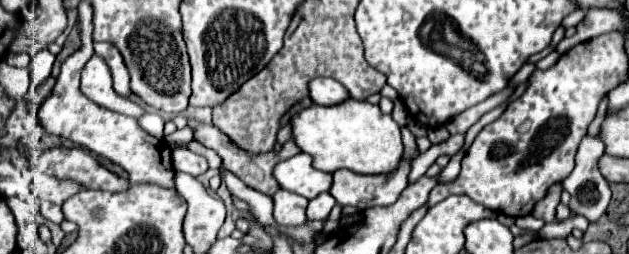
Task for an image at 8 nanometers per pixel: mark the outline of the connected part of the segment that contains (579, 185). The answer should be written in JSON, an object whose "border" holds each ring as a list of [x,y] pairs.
{"border":[[[584,136],[576,154],[576,168],[562,182],[570,192],[568,208],[574,214],[584,216],[588,222],[596,222],[610,202],[610,186],[598,172],[598,156],[604,154],[604,146],[598,136]]]}

